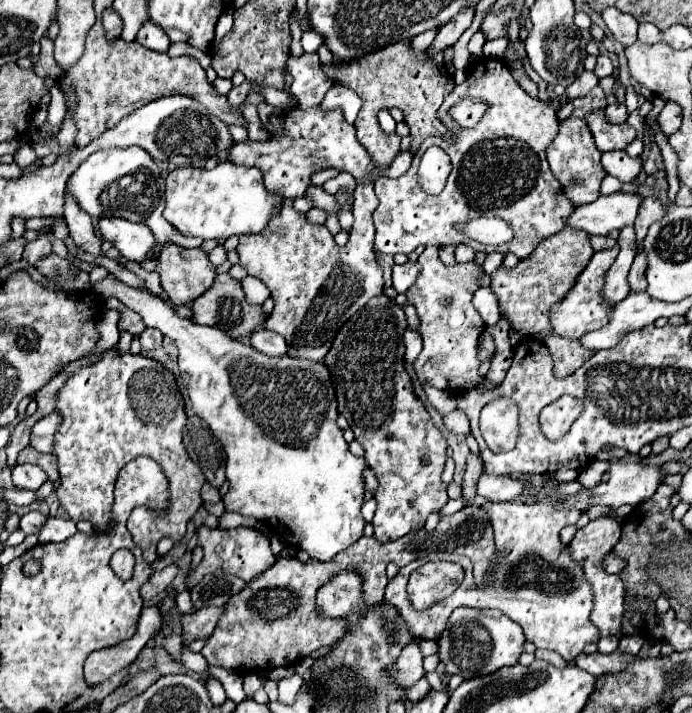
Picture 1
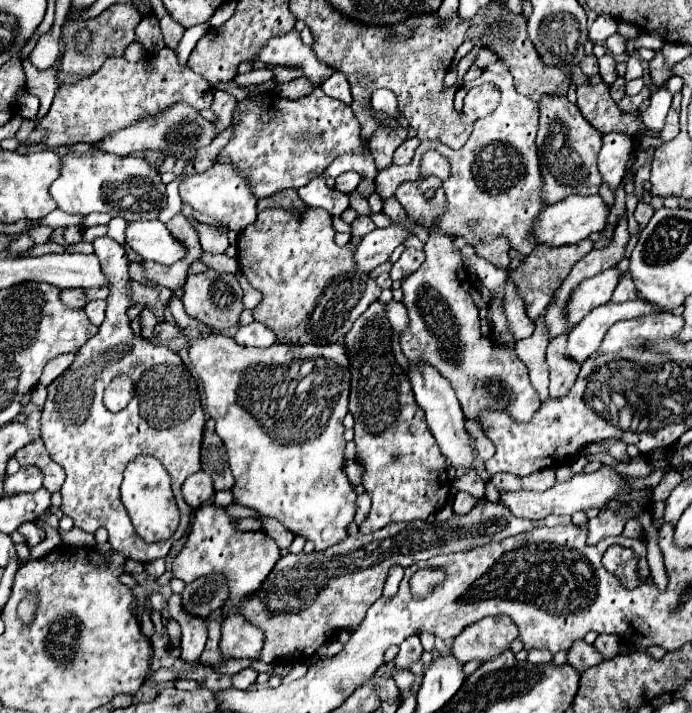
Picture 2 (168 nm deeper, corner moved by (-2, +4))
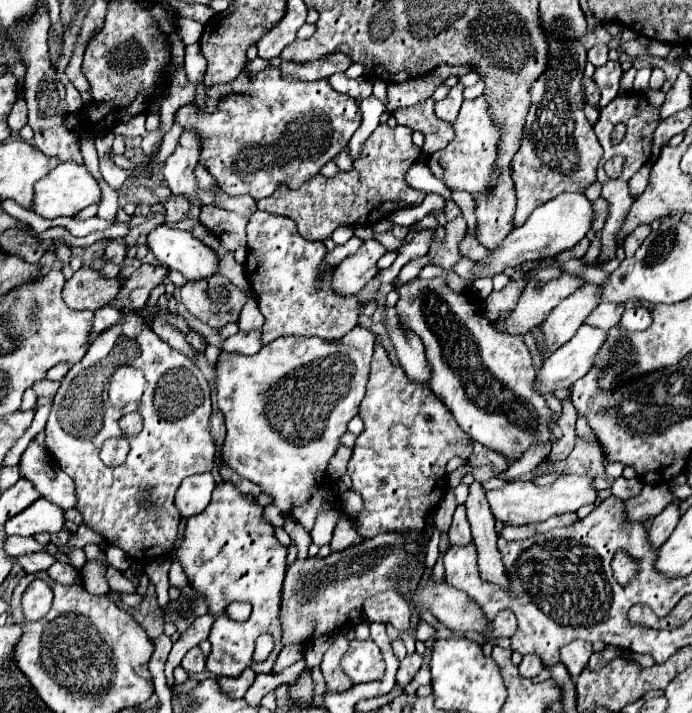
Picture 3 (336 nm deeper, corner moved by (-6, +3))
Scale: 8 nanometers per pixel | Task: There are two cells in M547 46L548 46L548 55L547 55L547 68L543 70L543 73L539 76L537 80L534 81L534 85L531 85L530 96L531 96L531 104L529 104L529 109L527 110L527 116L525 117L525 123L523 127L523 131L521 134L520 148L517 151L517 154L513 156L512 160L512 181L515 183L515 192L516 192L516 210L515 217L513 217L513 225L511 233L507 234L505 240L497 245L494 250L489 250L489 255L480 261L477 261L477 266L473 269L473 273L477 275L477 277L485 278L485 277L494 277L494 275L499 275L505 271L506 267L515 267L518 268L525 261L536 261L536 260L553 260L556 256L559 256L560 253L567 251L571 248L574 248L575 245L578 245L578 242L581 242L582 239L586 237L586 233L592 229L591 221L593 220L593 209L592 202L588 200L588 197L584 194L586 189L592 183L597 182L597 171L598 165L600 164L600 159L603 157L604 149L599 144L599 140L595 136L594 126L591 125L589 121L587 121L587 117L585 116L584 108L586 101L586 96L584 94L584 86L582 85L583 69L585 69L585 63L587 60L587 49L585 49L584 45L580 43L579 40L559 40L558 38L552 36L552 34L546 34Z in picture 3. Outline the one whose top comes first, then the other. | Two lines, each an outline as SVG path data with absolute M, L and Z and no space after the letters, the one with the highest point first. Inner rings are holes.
M546 34L548 55L547 68L534 85L531 85L530 96L531 104L527 110L525 123L521 134L520 148L512 160L512 181L515 183L516 192L516 210L513 217L514 228L524 225L525 221L533 210L555 199L565 192L576 192L584 194L586 189L592 183L597 182L597 171L600 159L603 157L604 149L599 144L599 140L595 136L594 126L587 121L584 108L586 96L584 94L584 86L582 85L583 69L587 60L587 49L579 40L559 40Z
M576 192L561 193L555 199L540 205L529 215L524 225L513 228L507 234L505 240L497 245L494 250L489 250L489 255L480 261L473 269L477 277L494 277L505 271L506 267L518 268L525 261L553 260L560 253L574 248L586 237L586 233L592 229L593 220L592 202L585 194Z

